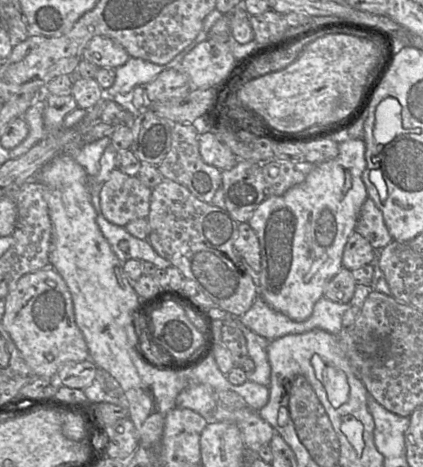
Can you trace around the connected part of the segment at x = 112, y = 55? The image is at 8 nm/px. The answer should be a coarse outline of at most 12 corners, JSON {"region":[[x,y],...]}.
{"region":[[93,37],[83,58],[116,69],[130,58],[115,40]]}

